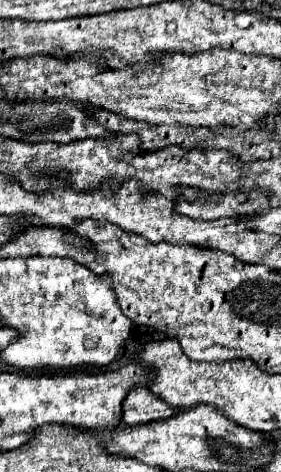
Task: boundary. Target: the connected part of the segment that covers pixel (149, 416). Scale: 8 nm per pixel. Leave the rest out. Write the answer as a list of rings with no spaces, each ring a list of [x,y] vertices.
[[[136,388],[124,400],[122,420],[130,426],[138,426],[138,424],[150,424],[156,420],[172,418],[176,412],[178,412],[178,408],[170,406],[160,396],[152,394],[146,388]]]

